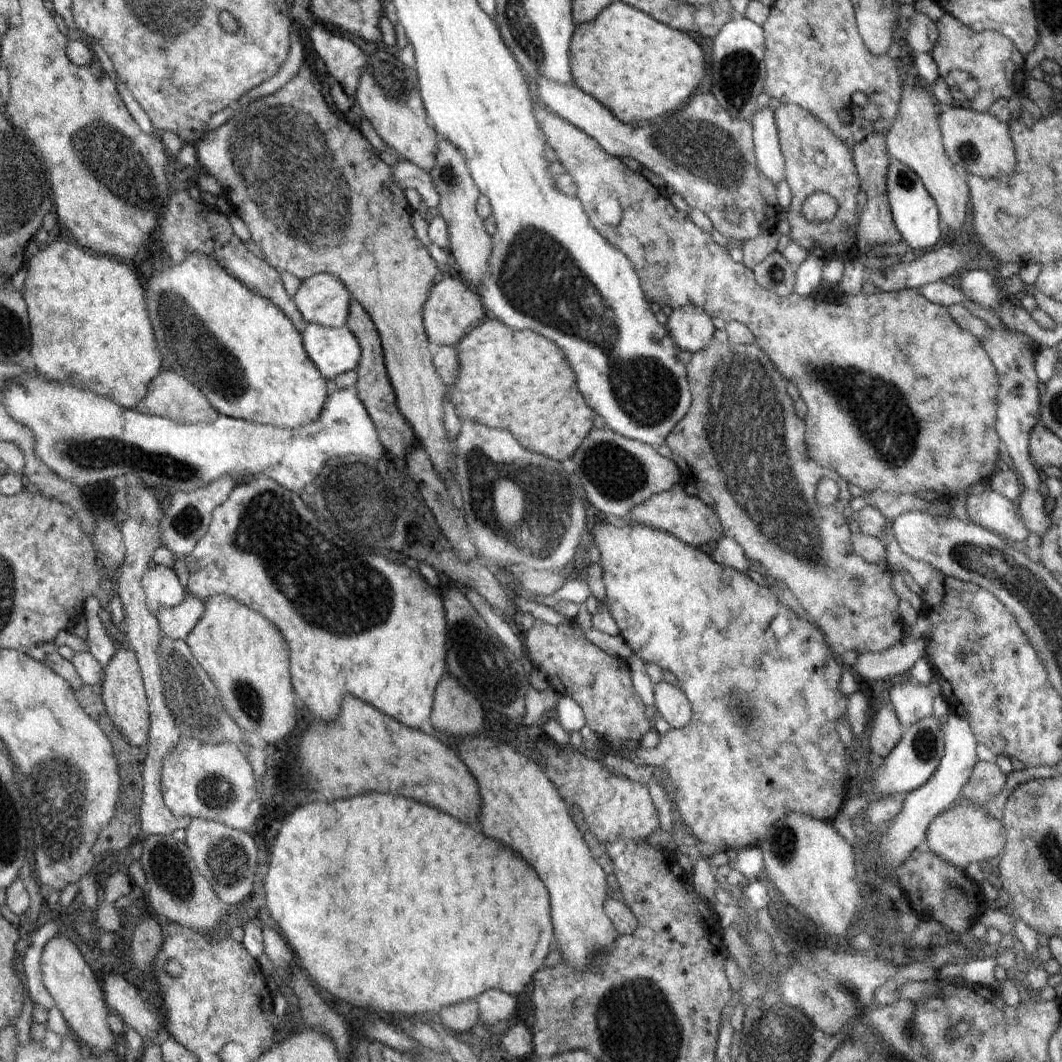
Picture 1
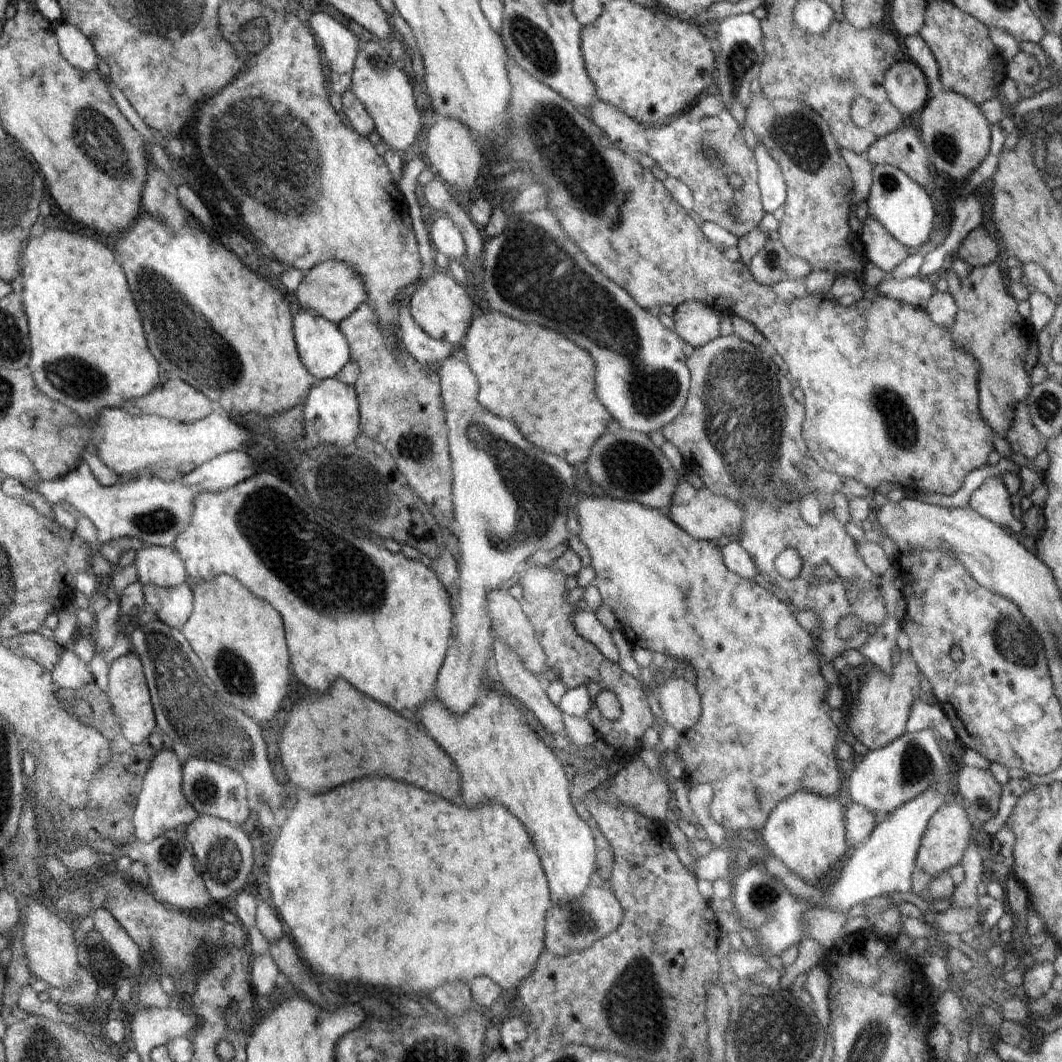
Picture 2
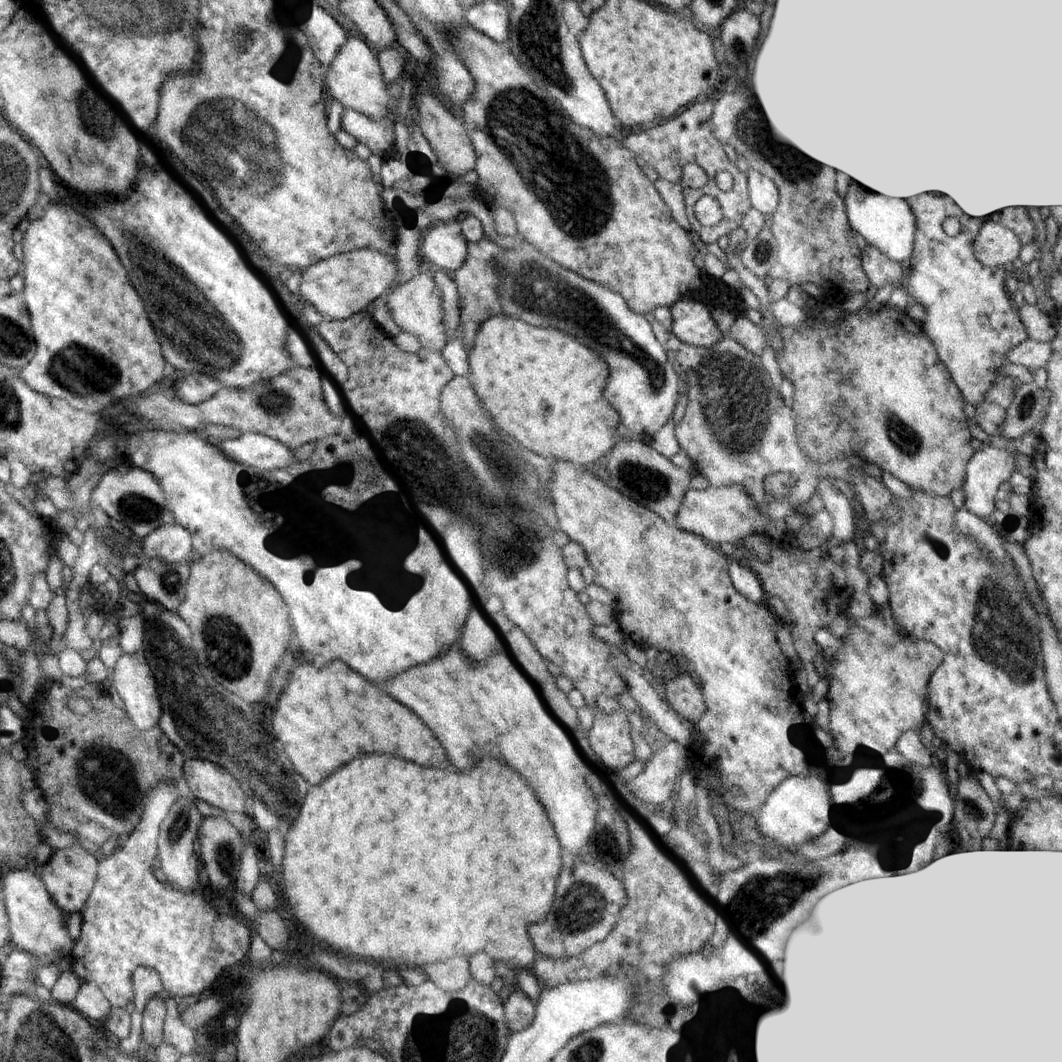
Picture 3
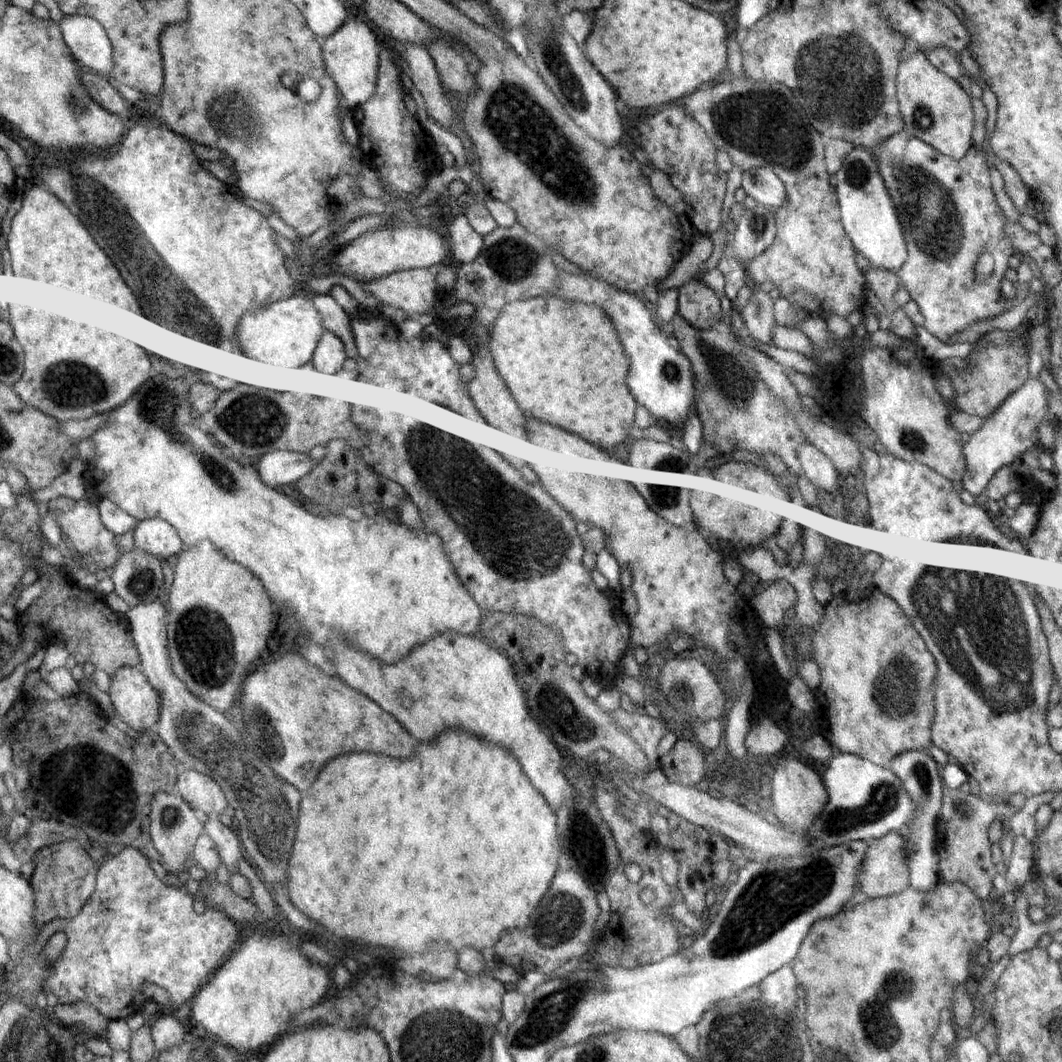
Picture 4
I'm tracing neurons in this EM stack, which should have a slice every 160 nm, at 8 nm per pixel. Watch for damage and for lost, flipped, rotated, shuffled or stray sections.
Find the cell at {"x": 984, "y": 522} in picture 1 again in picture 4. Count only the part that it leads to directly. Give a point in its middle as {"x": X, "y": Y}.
{"x": 1013, "y": 431}

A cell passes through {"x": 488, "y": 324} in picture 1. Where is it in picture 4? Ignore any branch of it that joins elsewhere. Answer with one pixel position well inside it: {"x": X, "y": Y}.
{"x": 565, "y": 364}

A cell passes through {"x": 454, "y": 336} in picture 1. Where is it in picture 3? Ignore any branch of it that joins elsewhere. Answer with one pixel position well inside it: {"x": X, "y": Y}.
{"x": 415, "y": 305}

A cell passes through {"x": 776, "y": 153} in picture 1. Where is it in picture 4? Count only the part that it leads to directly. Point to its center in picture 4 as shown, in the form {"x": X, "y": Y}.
{"x": 762, "y": 185}

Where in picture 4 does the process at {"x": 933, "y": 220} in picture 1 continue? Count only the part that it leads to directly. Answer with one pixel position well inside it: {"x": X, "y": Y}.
{"x": 873, "y": 226}

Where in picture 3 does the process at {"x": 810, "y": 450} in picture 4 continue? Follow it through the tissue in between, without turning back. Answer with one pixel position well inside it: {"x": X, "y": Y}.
{"x": 836, "y": 504}

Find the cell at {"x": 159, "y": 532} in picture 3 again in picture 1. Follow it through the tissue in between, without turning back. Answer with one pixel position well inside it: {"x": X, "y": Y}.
{"x": 162, "y": 587}

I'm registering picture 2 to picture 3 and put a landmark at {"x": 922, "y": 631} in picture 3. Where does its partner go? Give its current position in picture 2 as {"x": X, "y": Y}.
{"x": 928, "y": 627}

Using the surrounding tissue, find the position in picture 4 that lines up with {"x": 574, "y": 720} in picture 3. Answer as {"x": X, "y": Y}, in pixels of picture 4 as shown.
{"x": 584, "y": 714}

